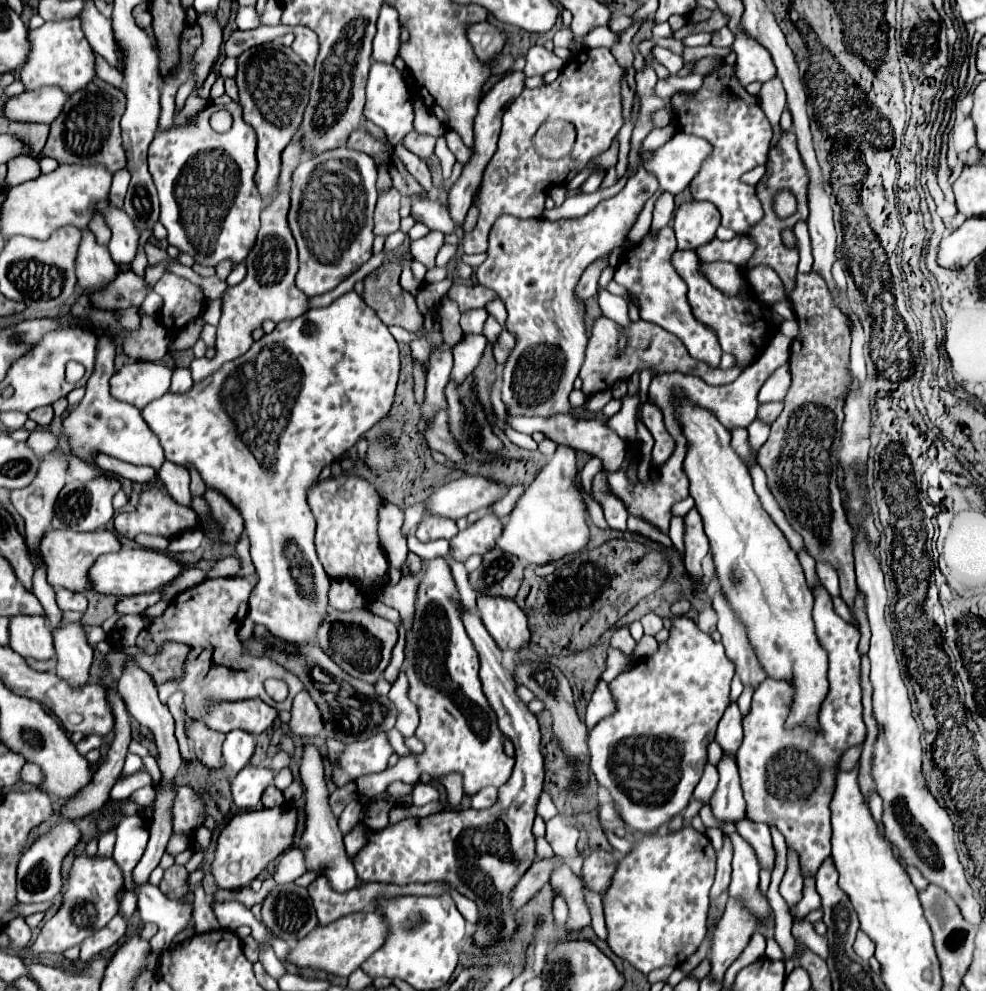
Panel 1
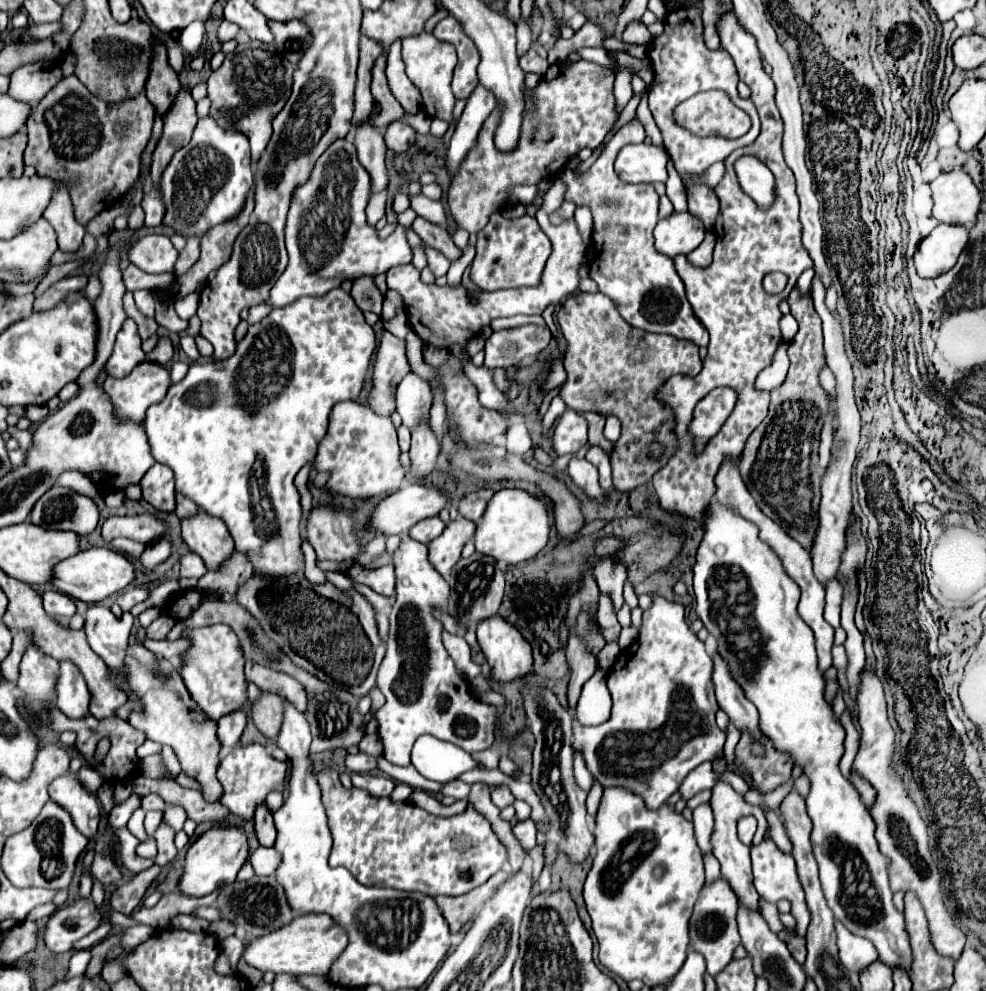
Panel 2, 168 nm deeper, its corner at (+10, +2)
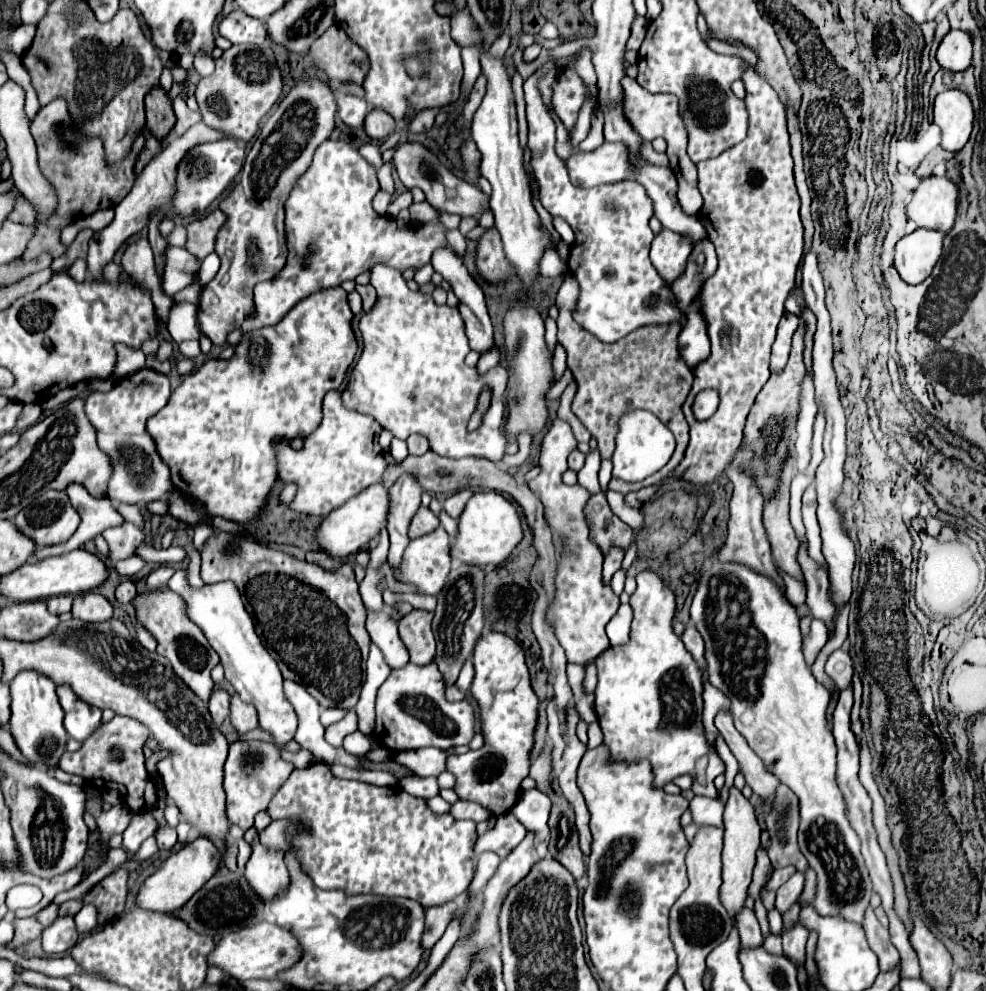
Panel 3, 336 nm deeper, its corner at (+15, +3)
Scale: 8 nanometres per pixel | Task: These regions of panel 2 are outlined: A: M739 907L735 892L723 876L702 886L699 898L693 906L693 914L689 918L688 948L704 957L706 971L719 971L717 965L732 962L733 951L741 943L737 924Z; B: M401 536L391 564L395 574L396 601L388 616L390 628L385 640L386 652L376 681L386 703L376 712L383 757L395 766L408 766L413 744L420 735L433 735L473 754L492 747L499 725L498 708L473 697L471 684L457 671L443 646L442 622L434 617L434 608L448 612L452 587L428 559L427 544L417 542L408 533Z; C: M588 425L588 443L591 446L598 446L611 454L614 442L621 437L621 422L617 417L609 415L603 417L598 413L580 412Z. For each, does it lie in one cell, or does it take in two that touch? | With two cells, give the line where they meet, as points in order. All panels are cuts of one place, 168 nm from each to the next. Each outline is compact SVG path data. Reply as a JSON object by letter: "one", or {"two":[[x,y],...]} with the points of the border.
{"A":"one","B":"one","C":{"two":[[606,418],[602,426],[602,434],[613,443]]}}

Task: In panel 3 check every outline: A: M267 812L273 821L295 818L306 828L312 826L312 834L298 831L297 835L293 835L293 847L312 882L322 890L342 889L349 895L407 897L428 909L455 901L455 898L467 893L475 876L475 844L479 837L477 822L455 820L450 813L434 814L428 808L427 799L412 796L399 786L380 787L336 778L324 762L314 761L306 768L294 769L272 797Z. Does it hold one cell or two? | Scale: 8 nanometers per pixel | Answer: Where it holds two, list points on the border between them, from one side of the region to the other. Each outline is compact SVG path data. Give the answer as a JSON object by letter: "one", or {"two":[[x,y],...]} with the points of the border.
{"A":"one"}

